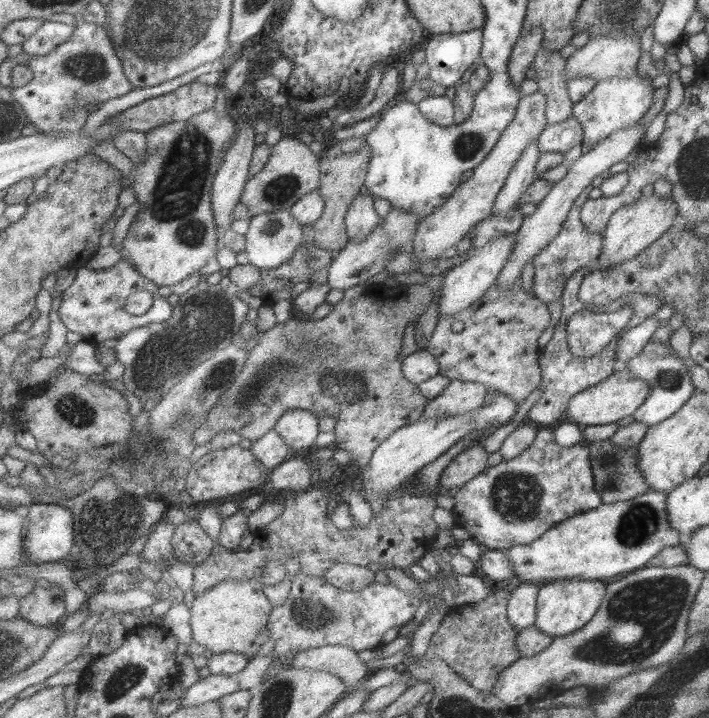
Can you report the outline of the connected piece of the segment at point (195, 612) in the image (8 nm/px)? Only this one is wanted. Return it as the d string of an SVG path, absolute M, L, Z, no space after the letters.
M260 579L226 580L205 594L196 597L192 605L191 626L194 641L211 653L237 652L255 658L261 647L271 639L270 614L274 609Z

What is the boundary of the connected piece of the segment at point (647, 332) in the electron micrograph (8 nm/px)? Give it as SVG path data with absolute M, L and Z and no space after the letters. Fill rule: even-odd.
M650 316L637 324L637 326L632 326L629 330L626 330L619 337L615 348L615 362L617 367L625 366L625 363L629 359L633 359L639 353L639 350L643 349L649 343L649 338L655 332L658 324L659 321Z

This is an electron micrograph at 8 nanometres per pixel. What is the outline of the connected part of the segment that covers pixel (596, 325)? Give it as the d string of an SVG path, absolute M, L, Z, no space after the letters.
M629 306L609 313L591 313L584 309L573 313L566 322L569 353L581 359L597 354L627 324L631 313Z

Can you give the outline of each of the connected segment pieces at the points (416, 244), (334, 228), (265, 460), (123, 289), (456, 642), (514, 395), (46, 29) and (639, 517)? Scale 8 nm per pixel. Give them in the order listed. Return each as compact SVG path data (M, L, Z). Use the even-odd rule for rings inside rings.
M539 90L521 96L510 123L507 124L505 131L497 139L495 147L488 153L488 156L477 168L474 168L473 175L456 188L453 196L446 200L441 208L420 222L415 239L410 245L410 250L414 252L414 256L418 258L419 262L423 263L443 257L449 248L457 246L465 238L465 234L469 234L469 230L473 226L477 226L480 220L490 216L492 204L511 167L519 160L521 152L525 150L527 144L546 127L545 107L545 93Z
M366 136L337 140L321 159L322 183L318 190L325 197L325 210L312 228L313 239L319 248L338 253L349 243L346 216L353 201L366 185L368 170L373 158Z
M275 430L256 440L251 449L256 453L256 457L261 465L270 472L295 455L295 451Z
M121 258L113 267L93 269L79 267L70 287L63 292L63 304L59 316L68 330L77 332L95 344L103 343L109 338L120 339L134 328L144 327L151 323L160 323L173 316L173 306L159 294L159 285L145 278L127 259ZM146 290L152 293L153 304L142 314L127 312L127 300L131 294Z
M491 589L491 593L479 603L454 605L445 614L441 628L433 636L427 657L440 658L454 668L469 684L481 692L493 694L501 671L520 658L516 636L520 630L509 623L507 604L511 592Z
M519 278L511 290L498 288L494 281L475 304L463 312L441 317L427 350L439 362L441 375L451 381L483 384L489 390L511 397L519 407L540 385L537 338L549 320L551 317L545 303L534 295L527 295Z
M44 22L43 26L30 36L23 44L23 51L31 56L47 56L60 44L65 44L75 30L75 24L61 24L57 22Z
M648 490L633 499L609 504L601 503L597 508L558 522L545 531L539 539L505 550L512 576L515 576L521 583L534 582L542 586L549 581L561 578L608 581L643 568L646 562L651 560L664 546L682 543L680 534L668 525L668 516L665 512L666 498L665 493Z

